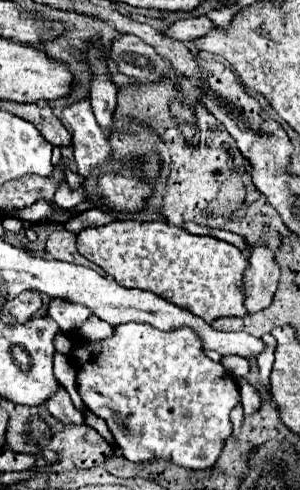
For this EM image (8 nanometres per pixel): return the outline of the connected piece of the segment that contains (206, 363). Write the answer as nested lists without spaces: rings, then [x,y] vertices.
[[[130,322],[130,324],[122,324],[122,326],[114,326],[114,334],[106,340],[72,340],[72,350],[68,354],[68,358],[72,360],[72,364],[76,366],[76,388],[78,388],[78,394],[82,398],[82,402],[86,404],[86,408],[90,412],[94,412],[98,418],[102,418],[118,448],[122,450],[122,456],[130,462],[156,462],[156,460],[168,460],[180,468],[188,468],[188,470],[204,470],[204,468],[210,468],[214,466],[214,462],[218,460],[222,448],[224,448],[224,442],[230,438],[232,434],[232,422],[230,422],[230,410],[240,404],[240,392],[238,392],[238,384],[234,380],[234,376],[230,372],[224,370],[224,366],[220,362],[214,362],[210,360],[204,350],[202,350],[202,340],[190,330],[190,328],[178,328],[178,330],[170,330],[170,332],[164,332],[164,330],[158,330],[150,324],[140,324],[140,322]]]

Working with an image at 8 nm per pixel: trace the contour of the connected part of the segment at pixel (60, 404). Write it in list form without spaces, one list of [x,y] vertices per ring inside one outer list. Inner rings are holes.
[[[60,386],[58,388],[58,392],[46,402],[46,408],[48,408],[48,412],[58,420],[58,422],[62,422],[62,424],[84,424],[84,416],[74,408],[74,404],[72,404],[72,400],[70,400],[70,396],[68,396],[68,392],[66,392],[66,388],[64,386]]]

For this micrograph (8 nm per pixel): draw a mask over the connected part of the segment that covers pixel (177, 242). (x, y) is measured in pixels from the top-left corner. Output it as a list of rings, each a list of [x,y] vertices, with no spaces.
[[[112,222],[106,226],[88,226],[78,234],[78,252],[86,256],[90,262],[98,264],[106,274],[110,274],[124,288],[140,288],[154,292],[166,302],[180,306],[196,316],[200,316],[206,324],[212,324],[216,318],[224,316],[246,316],[248,310],[244,306],[244,270],[250,266],[244,254],[214,236],[194,236],[178,226],[164,226],[164,222]]]

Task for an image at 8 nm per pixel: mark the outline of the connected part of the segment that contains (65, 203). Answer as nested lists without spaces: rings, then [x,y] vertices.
[[[62,180],[58,182],[58,190],[56,190],[56,196],[54,196],[54,204],[68,210],[68,208],[74,208],[78,204],[82,204],[82,200],[86,200],[86,190],[84,186],[76,188],[76,190],[70,190],[68,182]]]

